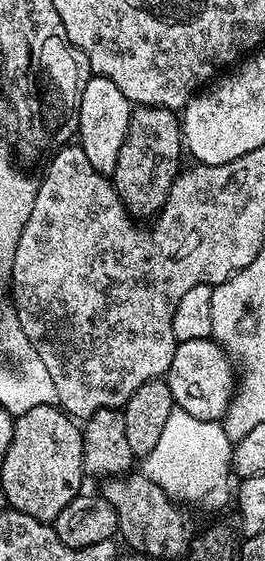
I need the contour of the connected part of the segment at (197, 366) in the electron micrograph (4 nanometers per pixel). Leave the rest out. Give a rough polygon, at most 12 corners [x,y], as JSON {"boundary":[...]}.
{"boundary":[[211,338],[178,343],[166,380],[175,406],[223,418],[233,362]]}

